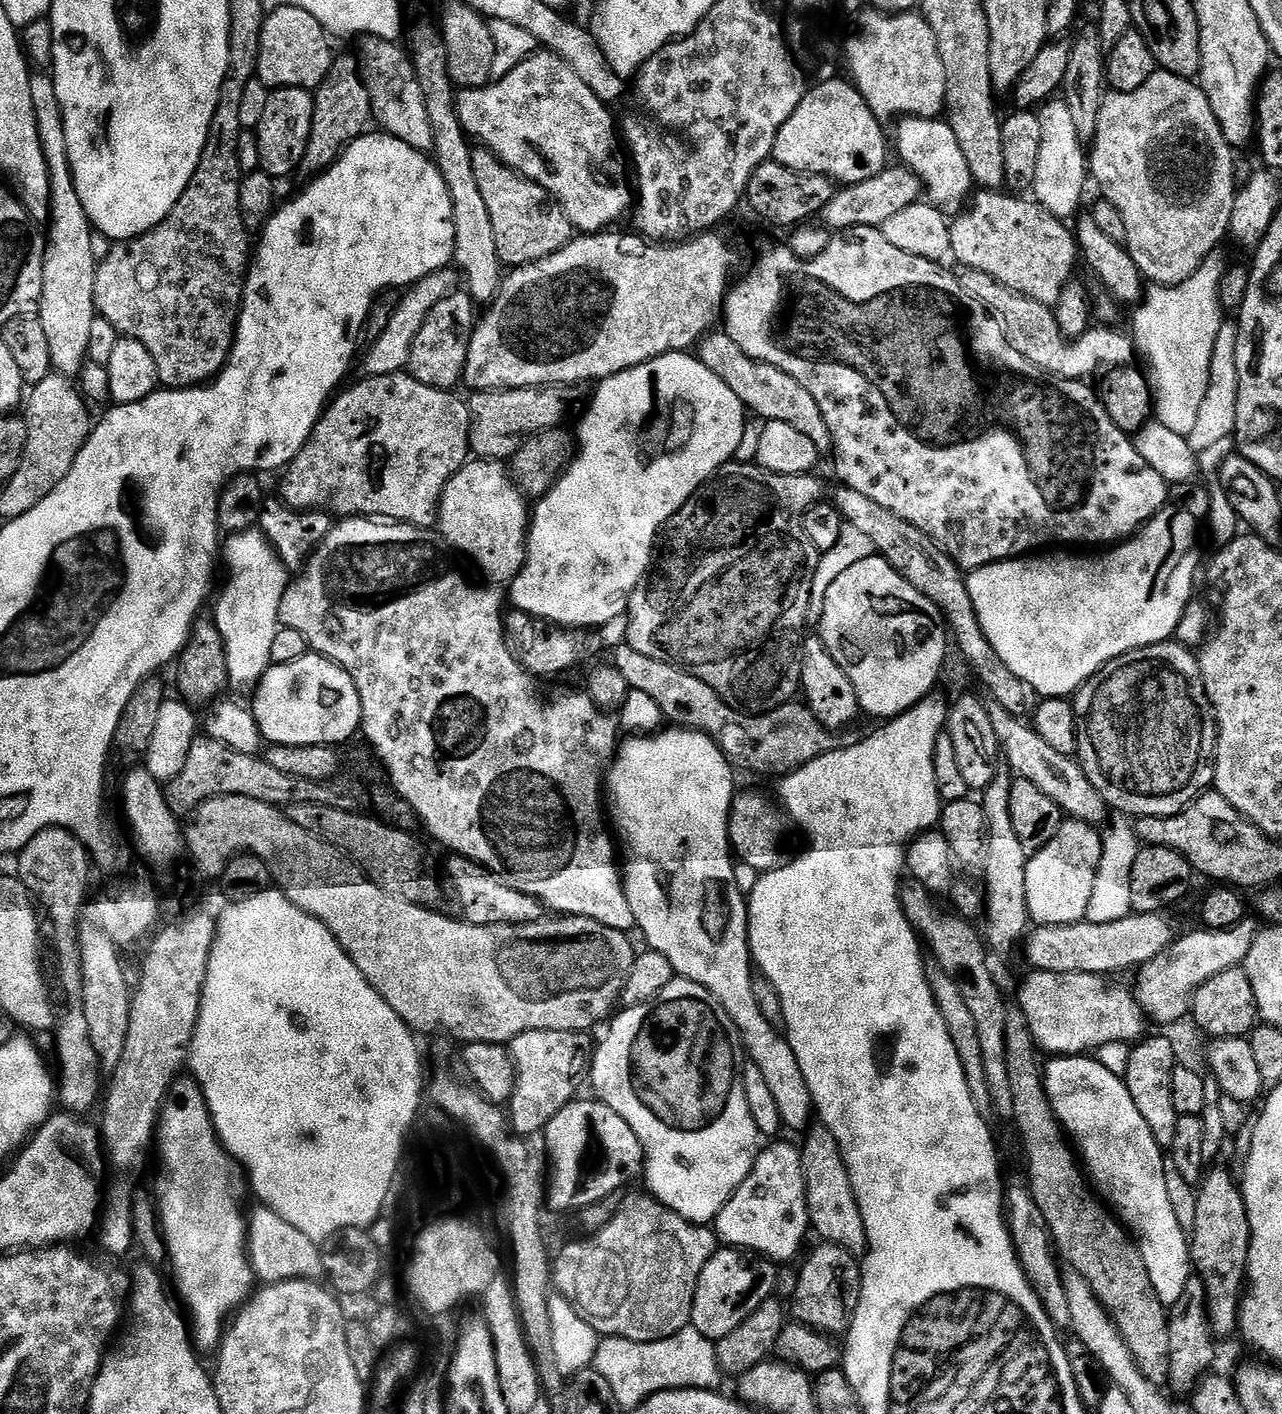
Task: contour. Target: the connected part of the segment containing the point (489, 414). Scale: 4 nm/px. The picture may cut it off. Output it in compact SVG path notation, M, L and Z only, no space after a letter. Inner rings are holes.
M559 387L550 388L506 388L503 392L477 391L476 397L470 400L472 414L472 446L471 451L477 457L485 460L511 461L512 456L524 445L529 436L536 436L540 432L550 431L561 427L565 423L564 415L568 412L568 404Z

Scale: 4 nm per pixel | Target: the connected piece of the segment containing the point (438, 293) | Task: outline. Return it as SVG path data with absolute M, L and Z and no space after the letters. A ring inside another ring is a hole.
M452 266L438 270L411 285L401 295L398 310L394 310L394 318L390 318L390 326L386 326L382 338L378 338L378 342L367 349L368 357L364 360L365 373L368 376L385 376L405 371L412 347L418 338L418 330L422 330L422 322L426 322L430 310L434 310L434 306L438 306L442 298L450 298L450 294L454 294L457 290L458 272Z

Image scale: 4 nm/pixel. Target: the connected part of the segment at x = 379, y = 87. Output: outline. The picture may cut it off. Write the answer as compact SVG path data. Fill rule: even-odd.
M368 38L363 44L364 49L358 52L360 75L370 94L373 121L389 136L406 142L406 146L425 154L431 153L434 130L430 126L430 114L426 114L426 98L416 77L411 55L405 49L403 52L395 40Z

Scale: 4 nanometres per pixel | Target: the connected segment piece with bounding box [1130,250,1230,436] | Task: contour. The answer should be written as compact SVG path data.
M1223 251L1210 253L1206 262L1198 266L1198 270L1186 282L1181 284L1152 284L1145 291L1142 303L1135 309L1136 317L1132 320L1131 335L1134 337L1134 348L1148 359L1146 375L1148 385L1152 388L1155 419L1166 426L1166 430L1174 430L1174 434L1188 436L1198 419L1198 410L1202 406L1202 398L1206 398L1206 386L1210 386L1210 364L1214 358L1214 342L1222 323L1222 309L1218 298L1218 286L1222 274L1230 267L1224 261Z

